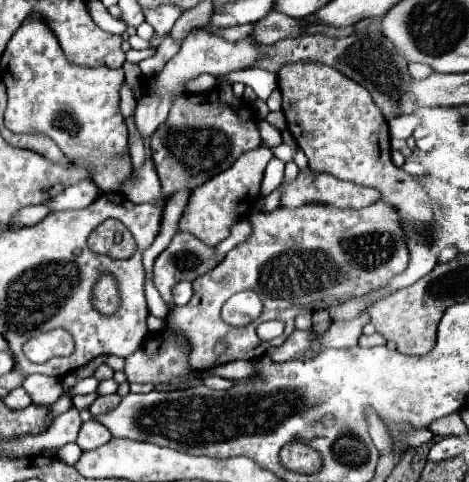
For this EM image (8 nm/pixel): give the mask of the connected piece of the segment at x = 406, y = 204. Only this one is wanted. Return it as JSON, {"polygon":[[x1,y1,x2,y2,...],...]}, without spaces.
{"polygon":[[320,62,284,64,278,72,278,88,282,92,282,112,286,116,288,130,308,156,308,166,312,172,328,172,340,180,376,188,384,194,384,202,390,204,400,216,400,226,406,236,412,266,408,264,408,268,394,276,384,288,370,290,364,296,332,306,328,310,330,318,356,318,364,314,374,302,414,284,416,280,410,278,410,272,418,272,418,278,422,278,436,266,436,258,442,248,436,208,424,186,392,162,388,124,366,88]]}

